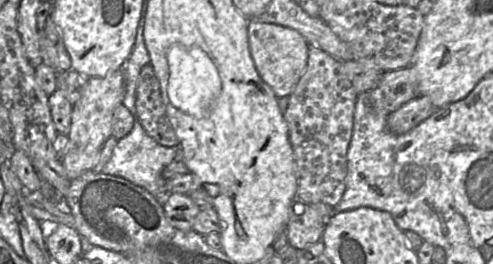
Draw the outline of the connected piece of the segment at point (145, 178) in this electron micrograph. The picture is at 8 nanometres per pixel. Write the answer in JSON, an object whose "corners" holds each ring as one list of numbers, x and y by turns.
{"corners":[[137,121,134,122,131,132,118,140,101,173,124,178,134,185,144,188,163,205,170,194,166,192,167,180,162,177,162,171,173,161,176,152,176,147,165,147,158,144,145,132,140,121]]}

